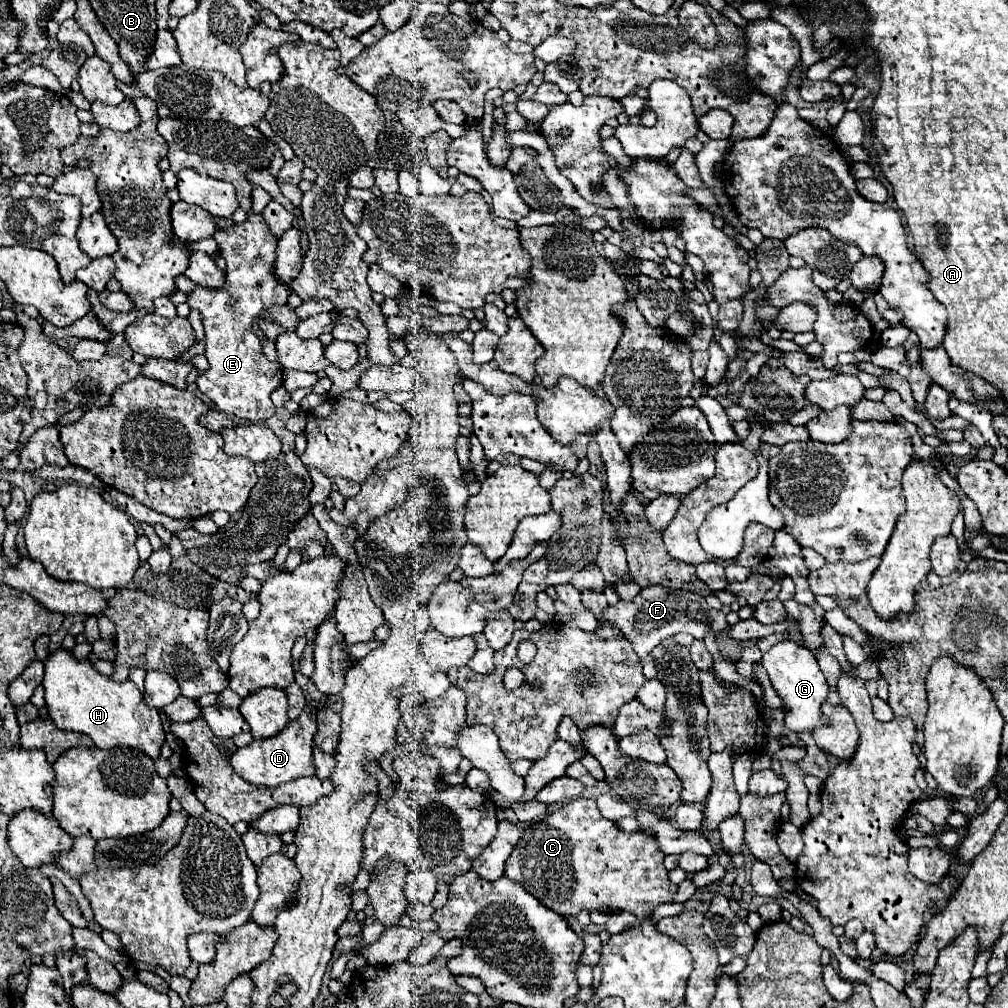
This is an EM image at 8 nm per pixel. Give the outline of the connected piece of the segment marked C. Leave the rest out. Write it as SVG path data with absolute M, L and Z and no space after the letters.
M577 798L563 804L559 810L549 814L549 824L529 826L521 830L519 842L513 848L505 864L505 876L519 882L527 892L531 892L543 906L561 914L577 916L581 910L597 910L603 914L631 912L639 920L651 916L653 908L661 902L671 902L677 886L669 880L663 866L663 854L649 834L643 832L621 832L615 822L603 818L595 806L593 798Z

